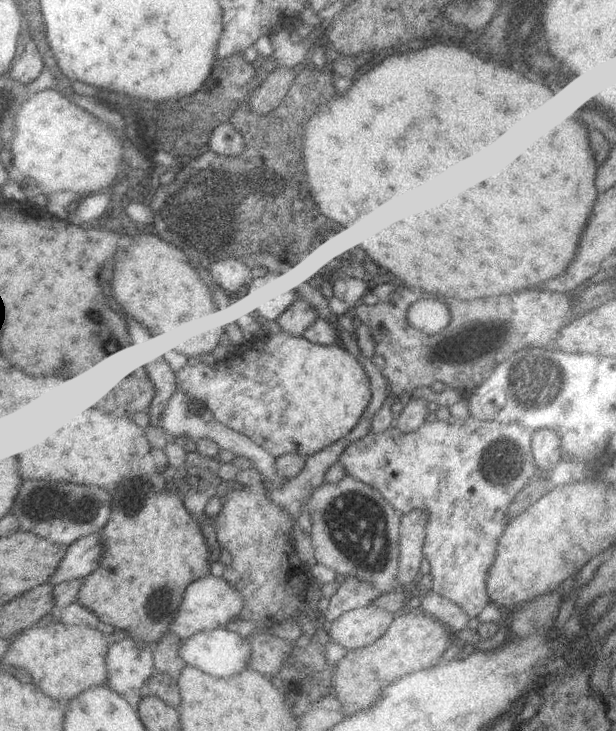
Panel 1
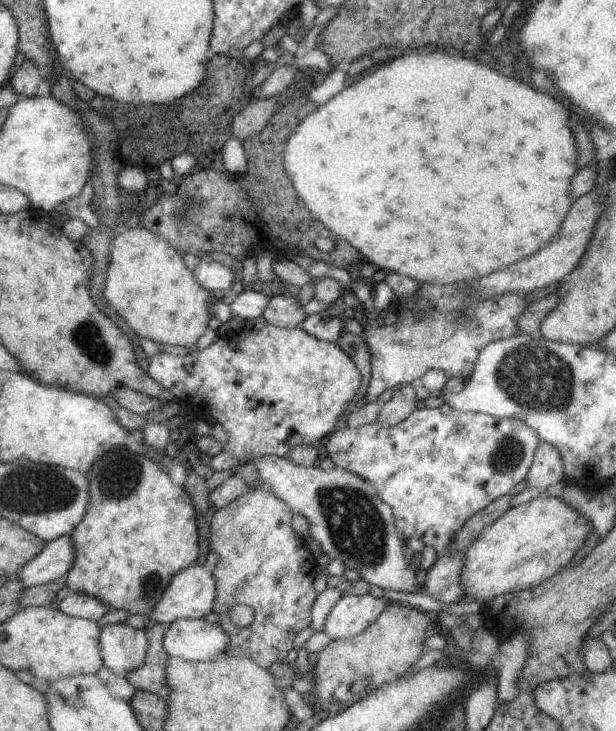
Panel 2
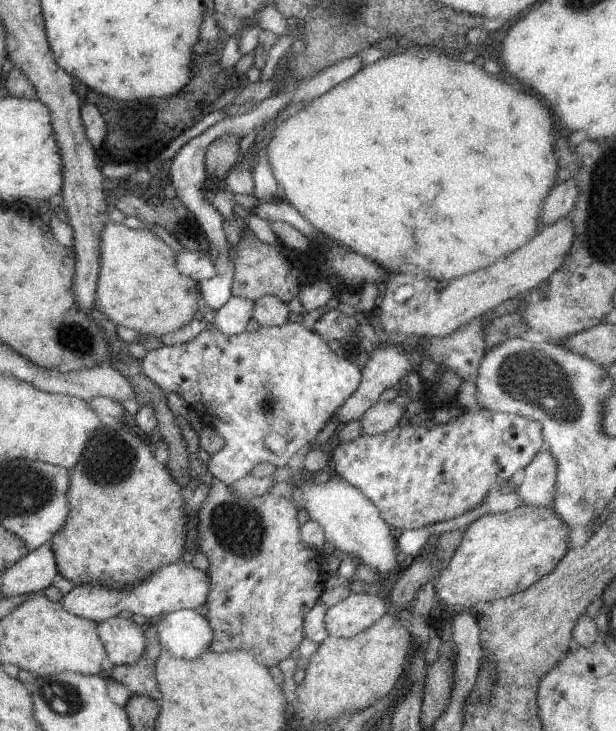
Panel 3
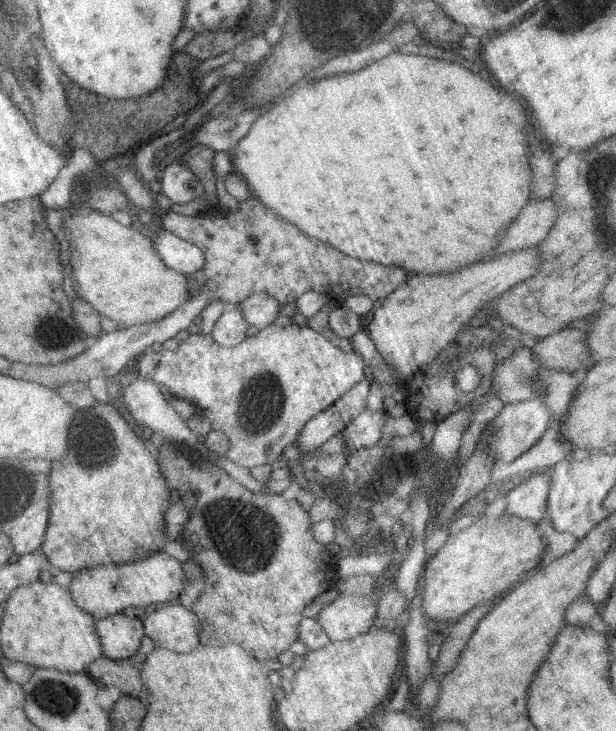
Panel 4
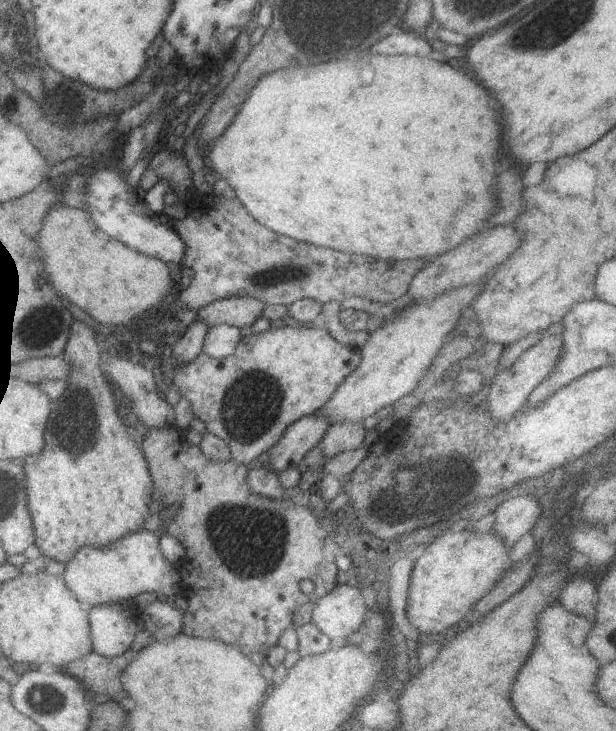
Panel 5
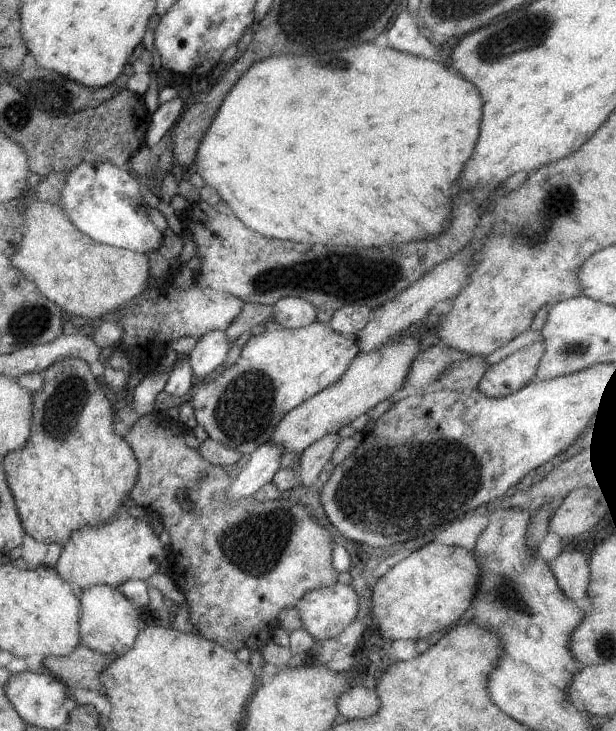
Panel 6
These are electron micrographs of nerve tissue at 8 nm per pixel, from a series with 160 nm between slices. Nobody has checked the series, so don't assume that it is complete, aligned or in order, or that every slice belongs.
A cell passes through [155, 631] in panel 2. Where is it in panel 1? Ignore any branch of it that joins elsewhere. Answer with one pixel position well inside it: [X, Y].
[164, 681]

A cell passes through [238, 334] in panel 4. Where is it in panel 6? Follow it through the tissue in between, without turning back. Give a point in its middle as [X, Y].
[210, 351]

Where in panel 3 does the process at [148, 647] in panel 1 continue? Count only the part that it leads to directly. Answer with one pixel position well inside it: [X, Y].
[124, 640]

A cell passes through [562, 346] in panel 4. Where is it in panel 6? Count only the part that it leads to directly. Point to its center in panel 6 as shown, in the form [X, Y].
[514, 372]

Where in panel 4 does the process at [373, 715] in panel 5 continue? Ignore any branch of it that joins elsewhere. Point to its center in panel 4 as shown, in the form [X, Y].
[405, 729]

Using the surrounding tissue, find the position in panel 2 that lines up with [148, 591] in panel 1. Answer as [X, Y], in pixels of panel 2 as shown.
[144, 584]

